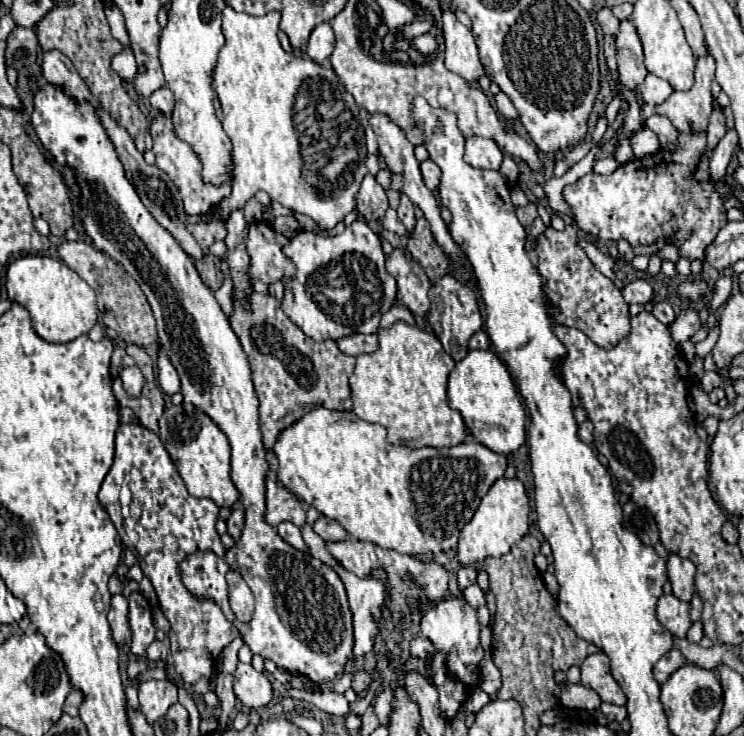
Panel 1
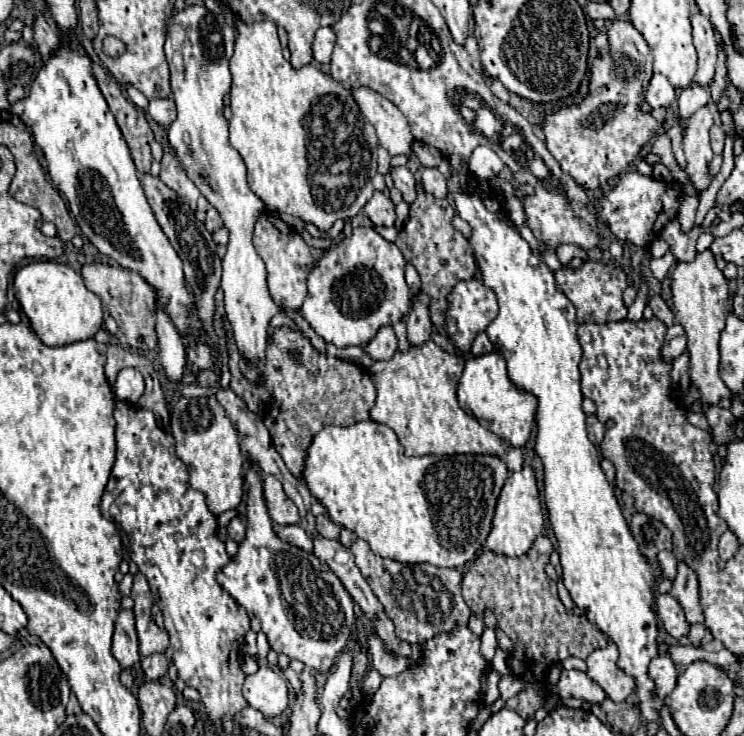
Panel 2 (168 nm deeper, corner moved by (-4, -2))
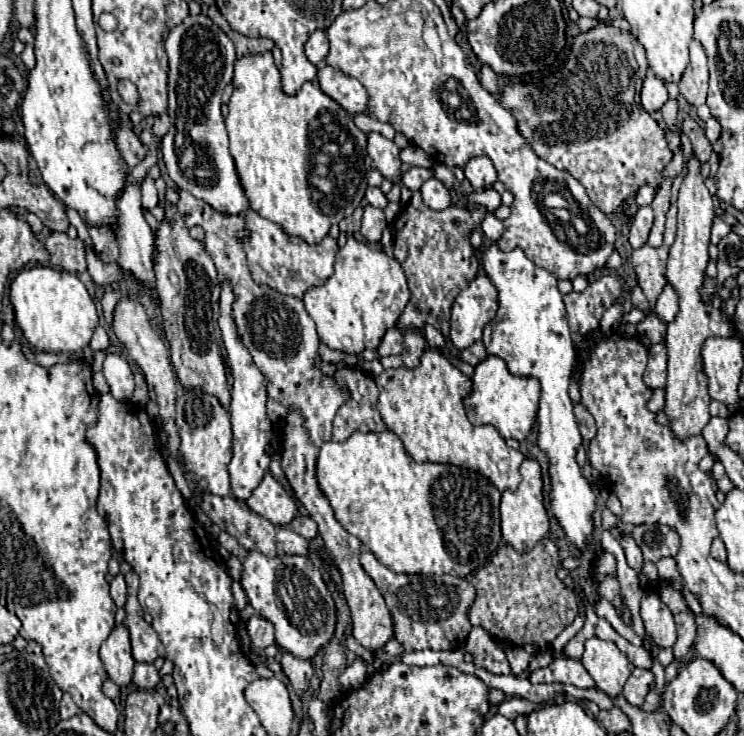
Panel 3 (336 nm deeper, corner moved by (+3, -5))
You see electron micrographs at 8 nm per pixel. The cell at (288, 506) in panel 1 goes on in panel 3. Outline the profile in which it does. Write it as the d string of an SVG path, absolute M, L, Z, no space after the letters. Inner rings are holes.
M265 474L261 484L253 490L247 500L247 506L275 526L287 526L297 516L295 502L287 496L283 486L269 474Z

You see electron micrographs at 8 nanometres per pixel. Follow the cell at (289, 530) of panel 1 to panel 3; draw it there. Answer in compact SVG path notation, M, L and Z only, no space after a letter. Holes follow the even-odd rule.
M281 526L277 530L277 550L283 554L307 556L309 554L309 542L303 536L299 536L295 530Z

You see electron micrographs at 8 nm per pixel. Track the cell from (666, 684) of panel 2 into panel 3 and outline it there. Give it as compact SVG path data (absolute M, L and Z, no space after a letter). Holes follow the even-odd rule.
M635 668L623 688L623 696L631 706L643 706L645 696L649 694L651 684L655 682L655 676L651 670L645 668Z

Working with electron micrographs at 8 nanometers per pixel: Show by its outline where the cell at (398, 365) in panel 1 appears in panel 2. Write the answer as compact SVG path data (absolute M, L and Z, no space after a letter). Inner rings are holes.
M434 341L422 347L410 347L408 353L396 351L390 361L376 361L370 367L378 389L376 405L370 417L384 423L398 435L406 455L496 455L504 457L508 443L484 429L472 415L464 413L456 399L456 387L464 371L464 357L442 351Z

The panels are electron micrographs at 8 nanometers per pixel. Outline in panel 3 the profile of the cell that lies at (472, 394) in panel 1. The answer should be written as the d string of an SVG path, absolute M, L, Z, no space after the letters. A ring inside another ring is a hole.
M487 356L483 362L479 362L475 366L475 372L471 376L471 392L463 398L463 406L467 410L467 416L473 424L491 424L499 430L499 434L507 440L513 438L517 442L523 442L527 438L527 434L531 432L533 424L535 424L535 414L537 414L537 404L539 404L539 382L535 378L521 378L521 376L513 376L509 374L505 362L497 356Z

